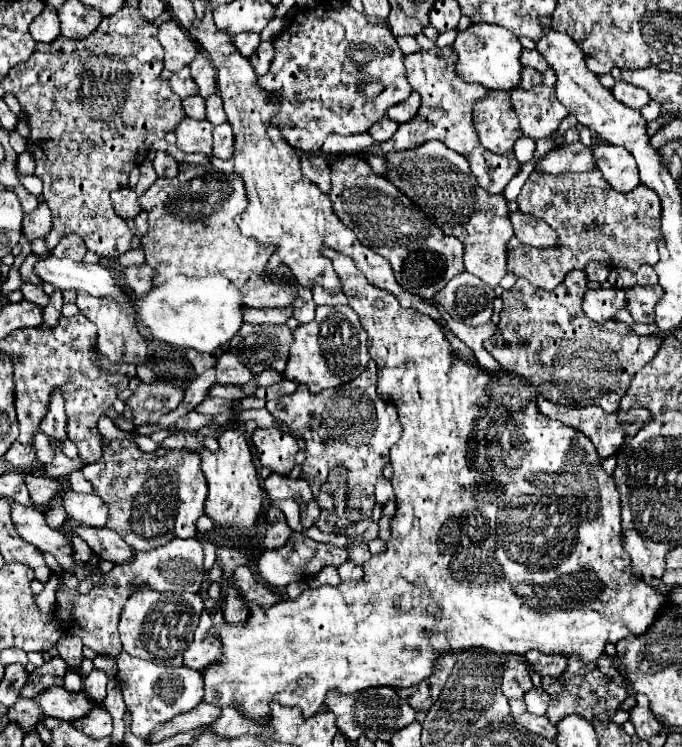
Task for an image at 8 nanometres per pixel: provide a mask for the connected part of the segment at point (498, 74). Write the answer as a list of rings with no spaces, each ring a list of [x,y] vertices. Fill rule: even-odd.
[[[470,24],[468,30],[458,32],[452,50],[456,52],[456,74],[466,82],[480,82],[488,90],[512,90],[518,86],[522,64],[518,60],[522,44],[512,32],[492,24]]]

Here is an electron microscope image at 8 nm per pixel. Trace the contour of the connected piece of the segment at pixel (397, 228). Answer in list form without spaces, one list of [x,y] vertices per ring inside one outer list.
[[[350,154],[334,156],[330,162],[330,172],[332,172],[332,190],[328,192],[328,198],[332,200],[332,208],[336,216],[344,226],[350,226],[356,232],[358,240],[364,246],[372,248],[376,254],[380,254],[390,262],[394,276],[402,288],[406,288],[408,292],[420,298],[432,298],[440,288],[446,286],[446,282],[452,276],[456,276],[458,272],[464,272],[462,244],[454,236],[442,236],[442,232],[434,228],[434,224],[424,216],[424,212],[416,208],[406,196],[402,196],[402,192],[398,192],[394,184],[388,184],[384,176],[372,172],[366,160]]]

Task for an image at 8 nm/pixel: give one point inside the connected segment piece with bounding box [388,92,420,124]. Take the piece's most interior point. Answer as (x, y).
(403, 112)

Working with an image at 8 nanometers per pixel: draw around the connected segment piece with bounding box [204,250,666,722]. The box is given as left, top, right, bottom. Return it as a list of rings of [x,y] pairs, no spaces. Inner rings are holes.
[[[328,250],[326,256],[332,260],[334,270],[342,282],[342,292],[348,296],[348,306],[356,310],[360,316],[360,324],[368,334],[368,352],[370,358],[378,366],[378,394],[384,400],[390,400],[398,408],[398,418],[404,428],[402,438],[396,448],[390,452],[392,464],[392,486],[396,492],[396,514],[390,520],[390,540],[386,542],[386,550],[372,556],[364,564],[364,576],[358,582],[342,582],[338,586],[320,586],[304,590],[298,598],[284,598],[278,604],[264,608],[260,604],[250,604],[250,620],[246,624],[220,624],[214,628],[220,634],[224,644],[224,656],[218,664],[212,664],[204,670],[204,700],[216,704],[218,708],[242,704],[248,718],[254,722],[262,722],[270,710],[270,700],[280,702],[282,706],[298,706],[304,716],[314,716],[324,706],[326,692],[338,688],[342,694],[354,694],[372,686],[392,686],[406,688],[414,686],[426,676],[434,672],[434,666],[444,654],[460,654],[470,648],[486,648],[496,654],[524,654],[532,648],[544,654],[560,654],[572,656],[580,654],[582,662],[594,662],[604,652],[606,642],[618,642],[630,634],[642,634],[652,622],[654,616],[666,604],[666,594],[640,584],[640,580],[632,580],[630,562],[626,560],[626,552],[622,548],[622,528],[620,528],[620,500],[618,490],[602,466],[600,458],[594,452],[594,446],[582,432],[564,426],[556,420],[546,420],[538,416],[536,408],[536,386],[528,384],[526,378],[514,372],[486,372],[478,366],[466,364],[466,360],[458,360],[452,356],[452,346],[446,340],[438,322],[430,316],[420,314],[414,308],[402,308],[398,300],[386,292],[368,284],[366,276],[354,266],[354,262],[334,250]],[[594,456],[596,460],[588,460]]]

